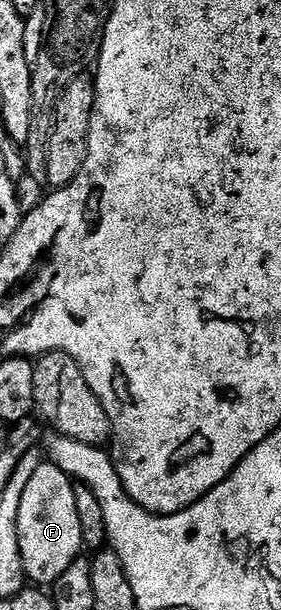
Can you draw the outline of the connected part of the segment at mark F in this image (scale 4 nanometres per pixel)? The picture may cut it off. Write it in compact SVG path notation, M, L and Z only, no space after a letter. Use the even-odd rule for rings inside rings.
M44 461L32 473L24 488L24 497L20 497L18 514L18 556L22 559L22 570L31 584L52 585L79 558L82 551L82 515L78 512L78 495L74 492L75 484L70 476L65 475L55 463Z

